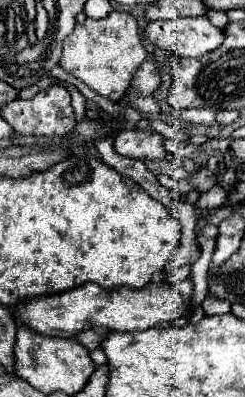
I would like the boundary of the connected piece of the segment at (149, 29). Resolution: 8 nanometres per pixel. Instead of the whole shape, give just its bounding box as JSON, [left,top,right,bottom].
[143,17,221,57]

